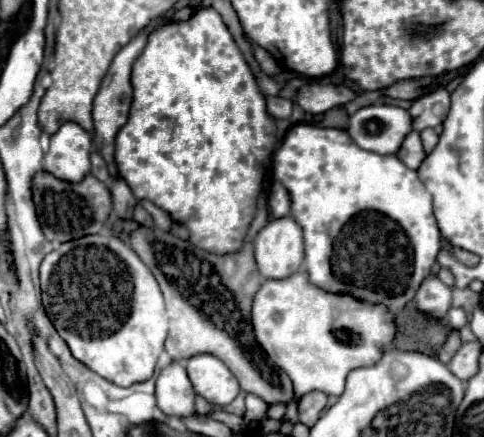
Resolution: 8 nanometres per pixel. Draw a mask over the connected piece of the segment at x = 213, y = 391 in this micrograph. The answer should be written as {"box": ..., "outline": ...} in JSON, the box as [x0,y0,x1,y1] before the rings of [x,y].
{"box":[187,353,241,405],"outline":[[[207,353],[189,359],[187,375],[195,391],[211,405],[227,405],[241,391],[237,377],[227,369],[227,365]]]}

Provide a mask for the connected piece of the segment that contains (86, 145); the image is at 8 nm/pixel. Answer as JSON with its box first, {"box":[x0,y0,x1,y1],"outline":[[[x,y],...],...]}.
{"box":[43,121,91,181],"outline":[[[67,121],[51,135],[51,147],[45,155],[43,169],[65,181],[81,181],[89,173],[91,135],[77,123]]]}

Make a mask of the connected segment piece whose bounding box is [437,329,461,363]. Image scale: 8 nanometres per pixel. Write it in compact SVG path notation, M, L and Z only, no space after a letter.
M451 331L449 333L449 337L447 337L447 341L445 341L445 345L441 347L441 351L439 351L439 361L443 361L443 363L449 363L451 361L451 357L457 353L457 349L461 347L461 339L459 339L459 331Z

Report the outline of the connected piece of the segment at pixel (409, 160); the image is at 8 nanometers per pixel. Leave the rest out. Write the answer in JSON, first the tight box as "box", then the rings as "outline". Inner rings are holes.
{"box":[395,131,425,169],"outline":[[[411,131],[411,133],[405,137],[401,149],[399,149],[395,155],[397,155],[409,169],[419,169],[421,161],[425,159],[425,151],[423,151],[423,145],[421,145],[419,133],[417,133],[417,131]]]}

